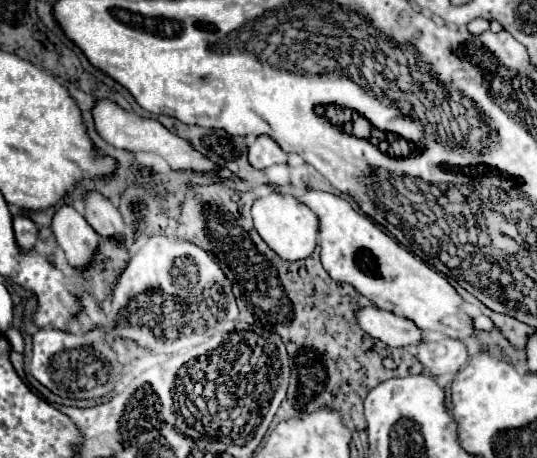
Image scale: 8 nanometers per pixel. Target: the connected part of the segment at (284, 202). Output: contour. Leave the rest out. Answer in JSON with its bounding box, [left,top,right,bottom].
[251,190,319,260]

